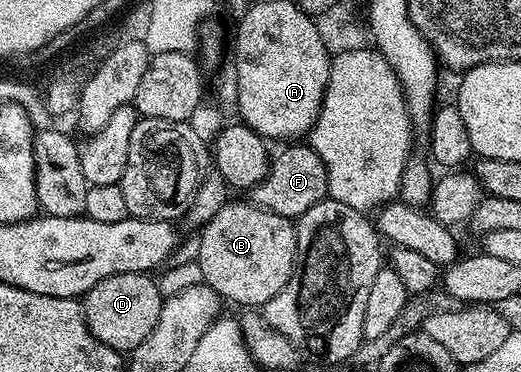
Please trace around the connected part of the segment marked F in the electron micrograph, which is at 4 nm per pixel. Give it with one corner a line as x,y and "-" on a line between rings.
292,142
281,148
284,149
277,156
275,153
271,157
266,178
251,188
250,200
259,208
268,208
274,214
298,218
306,214
310,206
328,196
326,166
307,142

